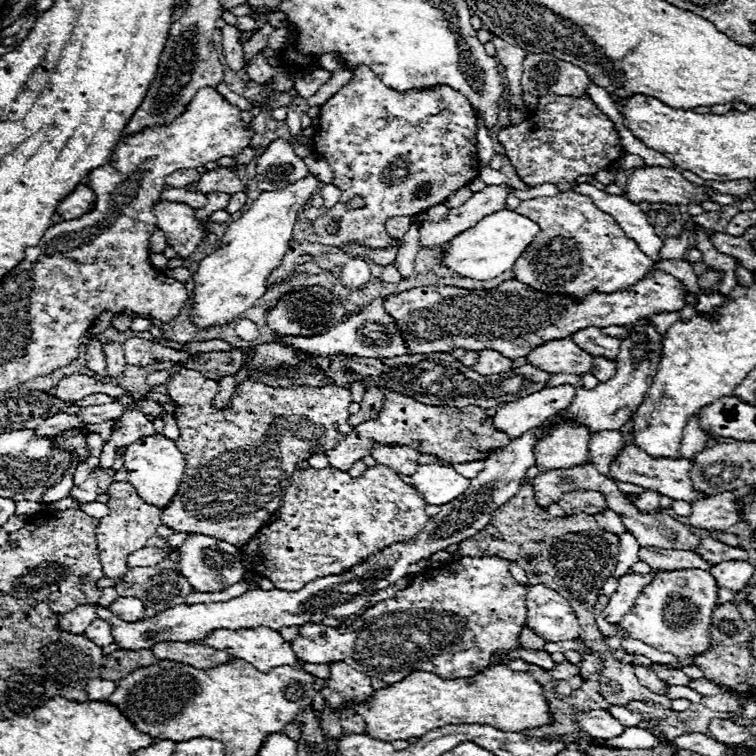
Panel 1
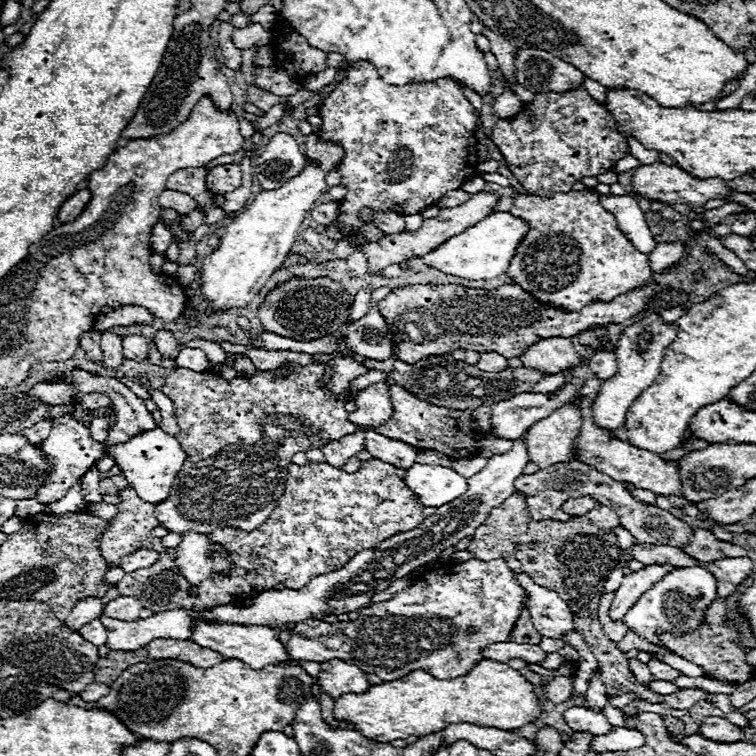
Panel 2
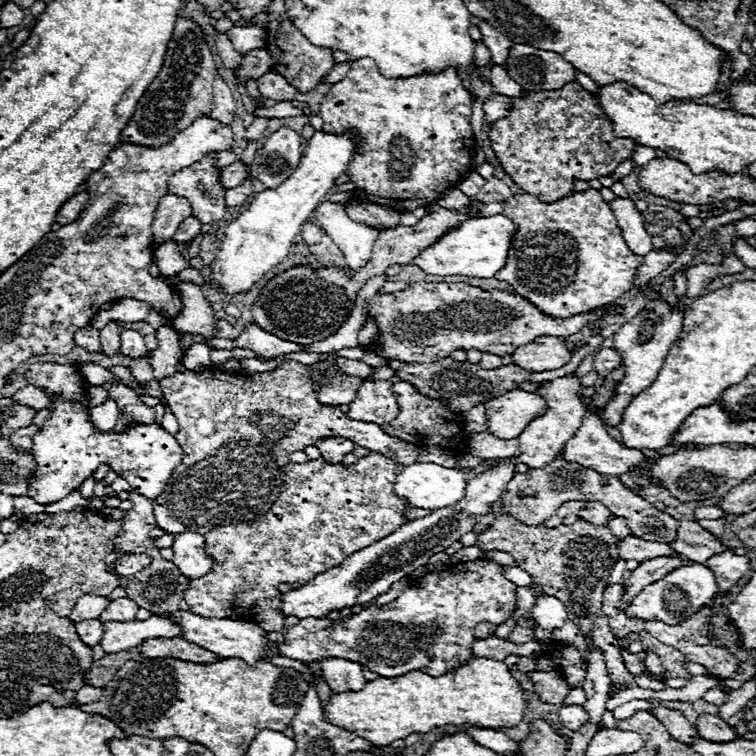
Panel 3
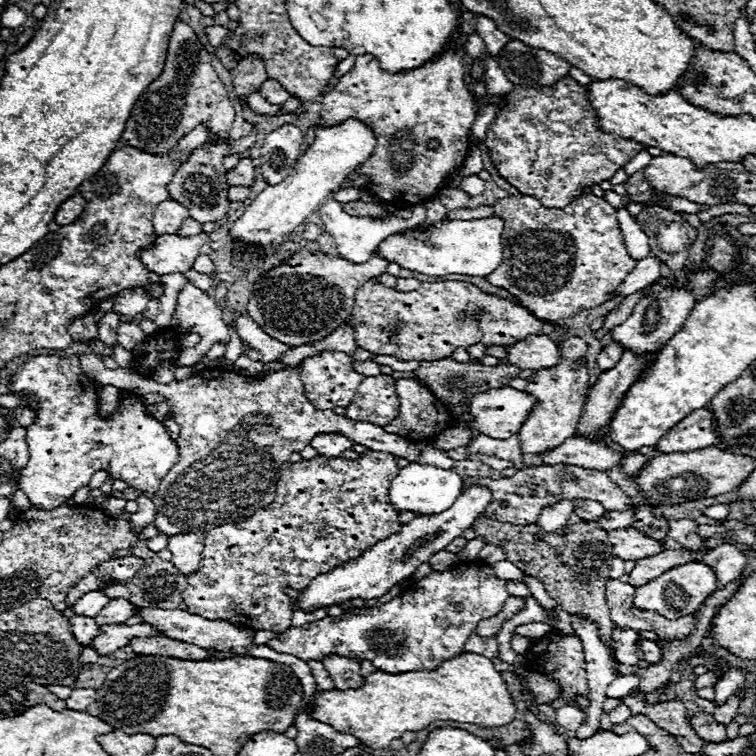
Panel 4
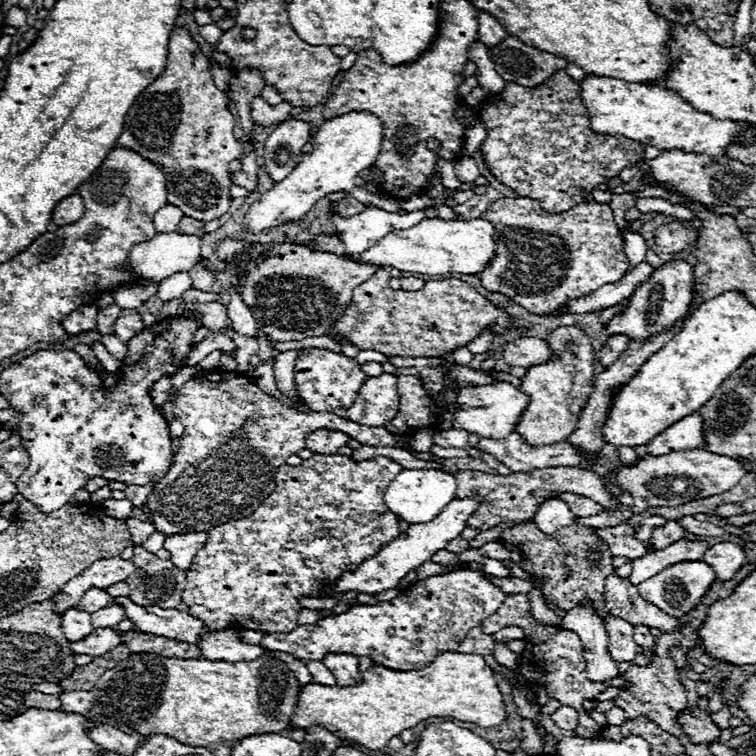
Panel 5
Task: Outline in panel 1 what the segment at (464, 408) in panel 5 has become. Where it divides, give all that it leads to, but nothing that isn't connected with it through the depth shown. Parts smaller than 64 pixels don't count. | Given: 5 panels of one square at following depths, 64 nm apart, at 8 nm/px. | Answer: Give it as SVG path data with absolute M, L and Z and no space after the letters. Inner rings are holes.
M570 384L544 388L540 392L528 394L514 402L506 402L492 418L494 426L506 436L518 438L524 432L540 426L550 416L566 410L576 396L576 388Z

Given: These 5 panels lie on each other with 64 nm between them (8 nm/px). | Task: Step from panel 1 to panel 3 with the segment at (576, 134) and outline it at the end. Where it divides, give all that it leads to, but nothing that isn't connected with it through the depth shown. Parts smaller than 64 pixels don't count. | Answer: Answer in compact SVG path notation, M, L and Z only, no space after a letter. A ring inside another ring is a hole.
M578 82L564 84L558 90L528 90L524 96L510 100L510 114L490 124L490 146L504 172L524 192L538 196L546 204L572 196L576 180L588 182L612 176L616 166L634 152L636 142L614 136L598 100Z

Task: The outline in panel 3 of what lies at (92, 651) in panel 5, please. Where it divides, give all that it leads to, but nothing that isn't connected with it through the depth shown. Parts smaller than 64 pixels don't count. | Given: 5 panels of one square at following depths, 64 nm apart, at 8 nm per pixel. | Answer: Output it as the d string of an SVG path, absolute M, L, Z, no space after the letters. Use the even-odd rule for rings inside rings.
M150 616L148 620L138 622L104 622L104 636L100 640L100 646L106 654L110 654L126 648L136 648L142 640L154 636L174 638L180 636L180 628L160 616Z

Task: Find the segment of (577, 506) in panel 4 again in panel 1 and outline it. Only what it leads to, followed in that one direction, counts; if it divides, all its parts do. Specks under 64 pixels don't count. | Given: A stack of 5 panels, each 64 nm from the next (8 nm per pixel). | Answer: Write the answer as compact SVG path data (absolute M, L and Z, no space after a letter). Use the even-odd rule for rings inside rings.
M606 508L606 512L598 512L598 516L594 516L594 520L600 524L600 528L606 528L608 532L614 532L614 534L626 532L620 516L610 508Z

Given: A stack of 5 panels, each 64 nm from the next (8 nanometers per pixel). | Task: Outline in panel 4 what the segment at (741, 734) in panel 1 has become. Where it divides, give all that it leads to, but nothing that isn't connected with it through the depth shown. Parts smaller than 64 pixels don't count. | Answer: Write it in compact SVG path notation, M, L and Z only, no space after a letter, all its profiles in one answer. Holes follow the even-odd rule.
M696 712L690 718L690 726L694 728L696 736L702 738L704 742L724 742L726 740L726 728L722 724L718 724L706 712Z

